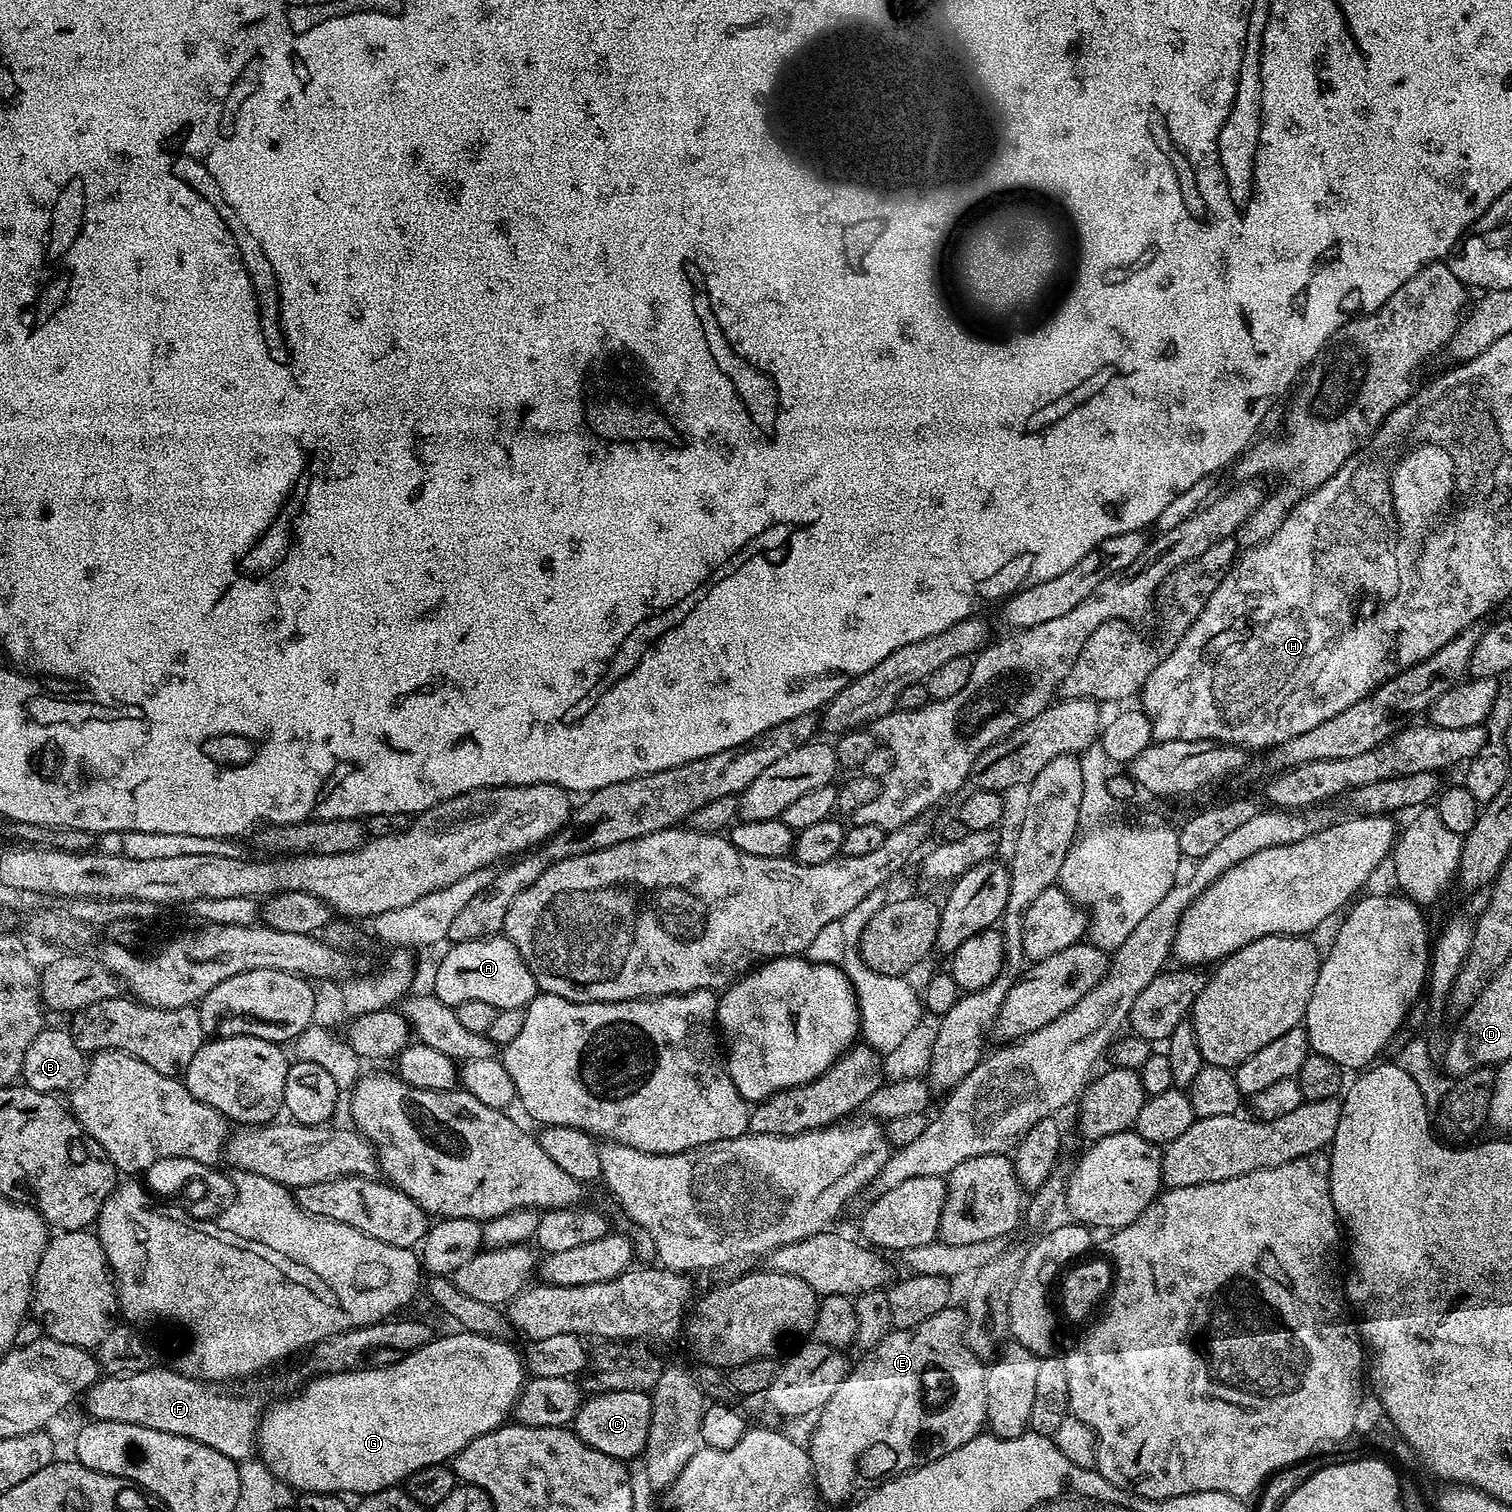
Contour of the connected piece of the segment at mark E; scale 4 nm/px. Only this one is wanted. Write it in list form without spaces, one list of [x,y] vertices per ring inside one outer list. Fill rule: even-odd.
[[[949,1306],[934,1318],[918,1322],[918,1326],[889,1332],[878,1346],[863,1353],[864,1357],[834,1390],[830,1402],[820,1409],[812,1441],[806,1444],[821,1501],[847,1505],[853,1498],[883,1485],[893,1473],[903,1474],[917,1465],[934,1462],[985,1431],[986,1368],[981,1357],[968,1349],[965,1334],[963,1307]]]

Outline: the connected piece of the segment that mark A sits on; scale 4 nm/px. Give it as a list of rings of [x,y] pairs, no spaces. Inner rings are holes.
[[[497,934],[487,940],[452,944],[449,949],[432,976],[431,991],[444,1004],[455,1006],[462,1002],[490,1002],[490,1006],[498,1010],[523,1009],[538,995],[530,966],[526,966],[522,954],[518,954],[514,942],[510,942],[507,936]]]

